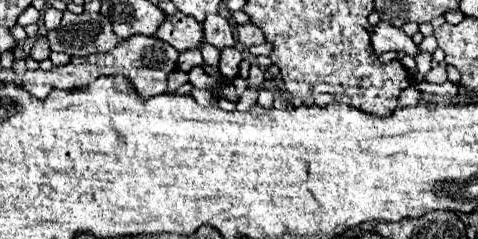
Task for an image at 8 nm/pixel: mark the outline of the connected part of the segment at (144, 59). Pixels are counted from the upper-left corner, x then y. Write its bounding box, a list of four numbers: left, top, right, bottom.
[22,36,178,100]

